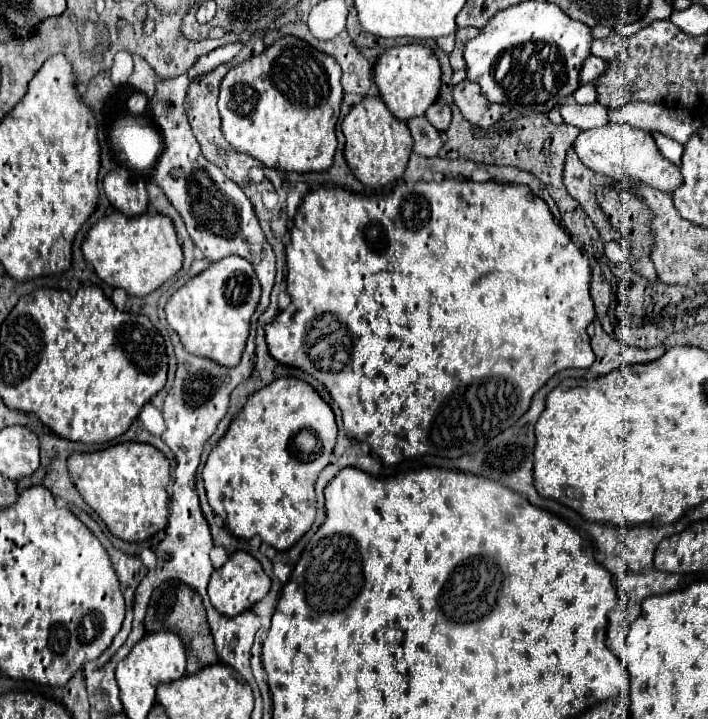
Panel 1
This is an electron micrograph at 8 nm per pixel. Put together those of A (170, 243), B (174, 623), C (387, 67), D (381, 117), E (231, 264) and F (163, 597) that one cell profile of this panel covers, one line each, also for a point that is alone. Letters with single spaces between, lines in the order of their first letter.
A
B F
C
D
E

